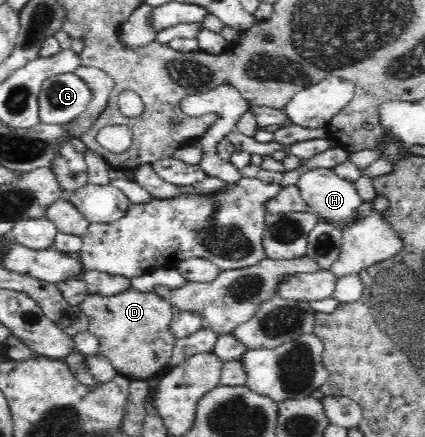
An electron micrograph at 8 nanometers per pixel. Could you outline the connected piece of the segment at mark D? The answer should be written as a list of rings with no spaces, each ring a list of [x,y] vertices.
[[[129,286],[127,290],[111,295],[88,290],[83,302],[77,306],[87,315],[88,331],[99,339],[99,353],[111,361],[119,375],[148,380],[167,369],[178,340],[170,329],[175,310],[155,289],[143,292]]]

